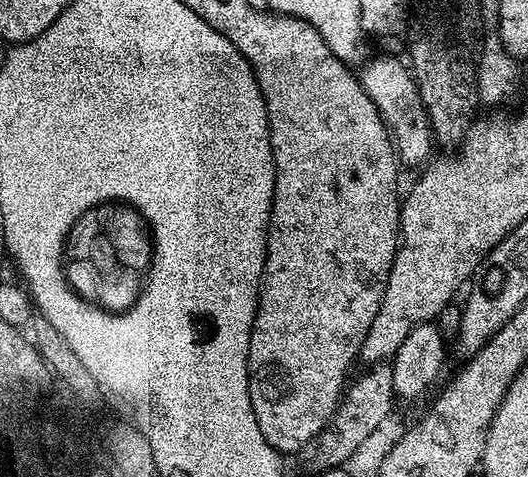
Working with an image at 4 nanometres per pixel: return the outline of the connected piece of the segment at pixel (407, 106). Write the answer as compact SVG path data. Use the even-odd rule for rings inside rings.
M374 57L362 66L358 79L369 99L373 99L383 122L387 124L387 132L391 135L400 162L404 166L422 166L432 156L433 136L430 119L418 93L412 70L406 64L403 66L395 57Z

